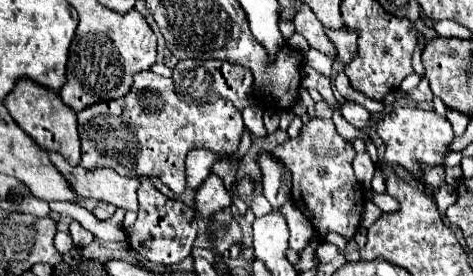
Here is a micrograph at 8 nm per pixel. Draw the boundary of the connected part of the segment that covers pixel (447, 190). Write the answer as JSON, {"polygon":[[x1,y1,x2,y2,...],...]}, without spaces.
{"polygon":[[443,185,439,191,435,191,435,203,439,205,439,213,441,213,441,215,445,215,447,207,449,207,451,203,455,203,455,199,457,199,457,193,455,193,455,189,451,189,449,185]]}

